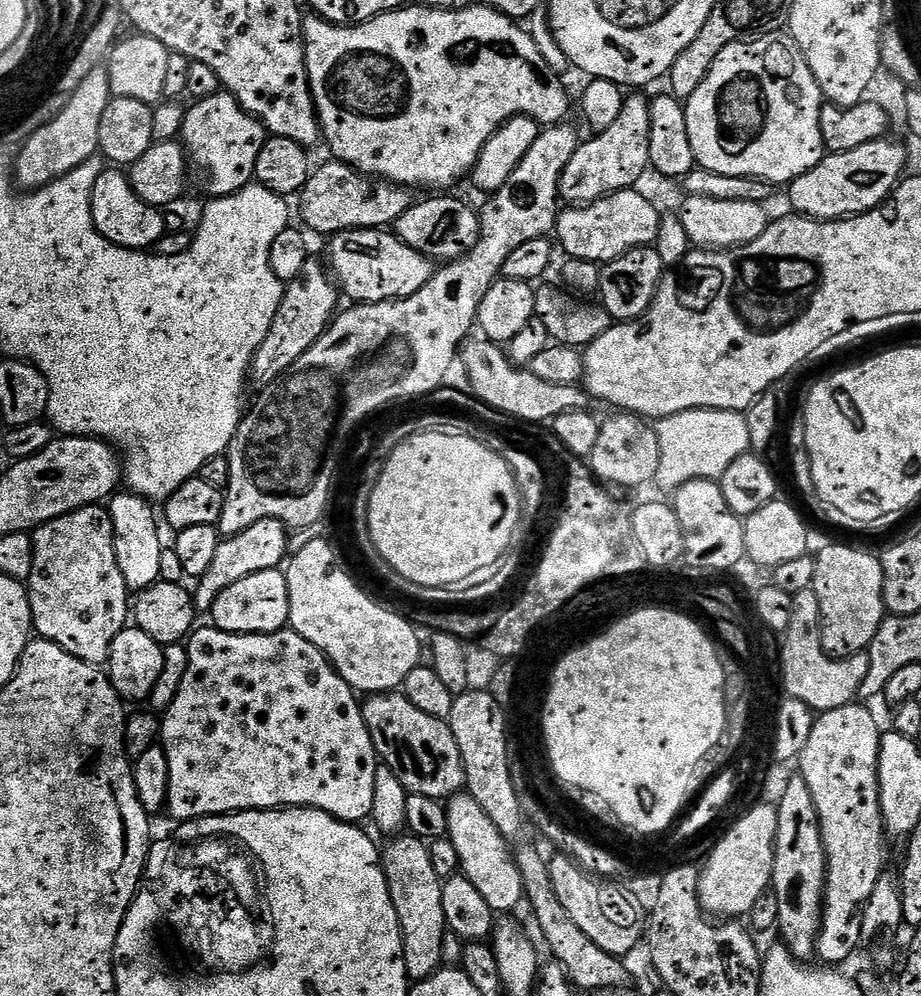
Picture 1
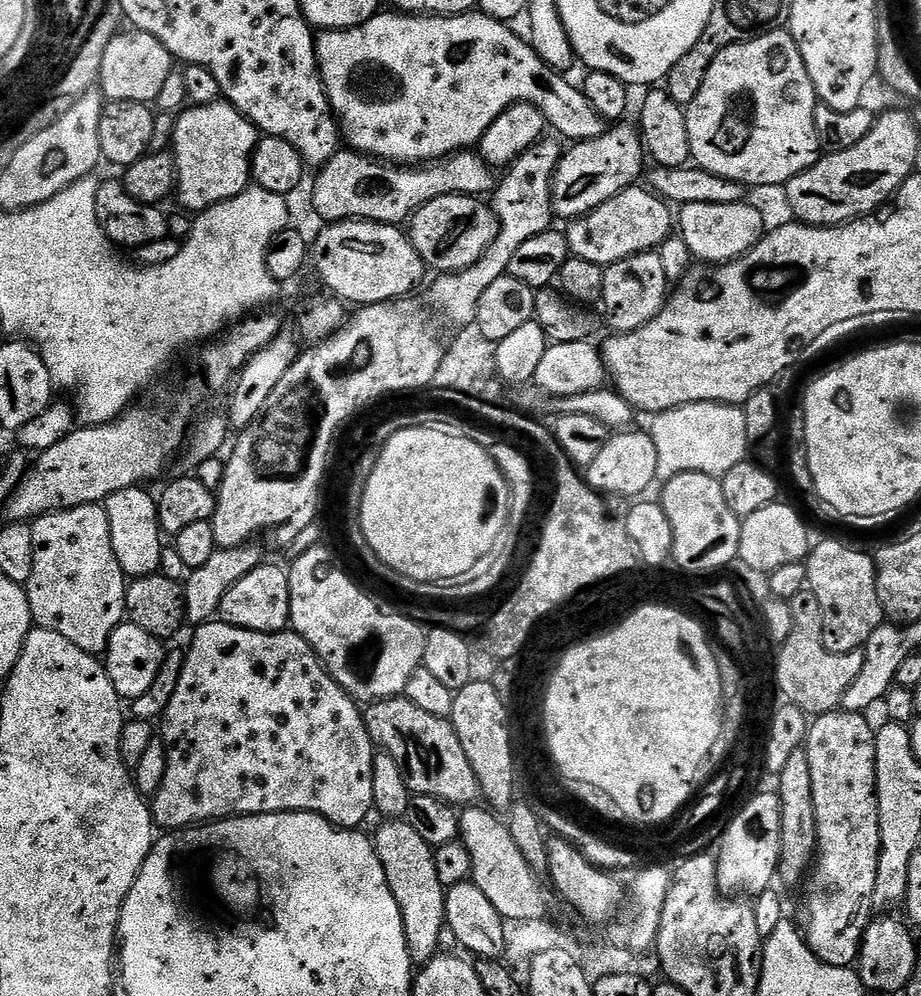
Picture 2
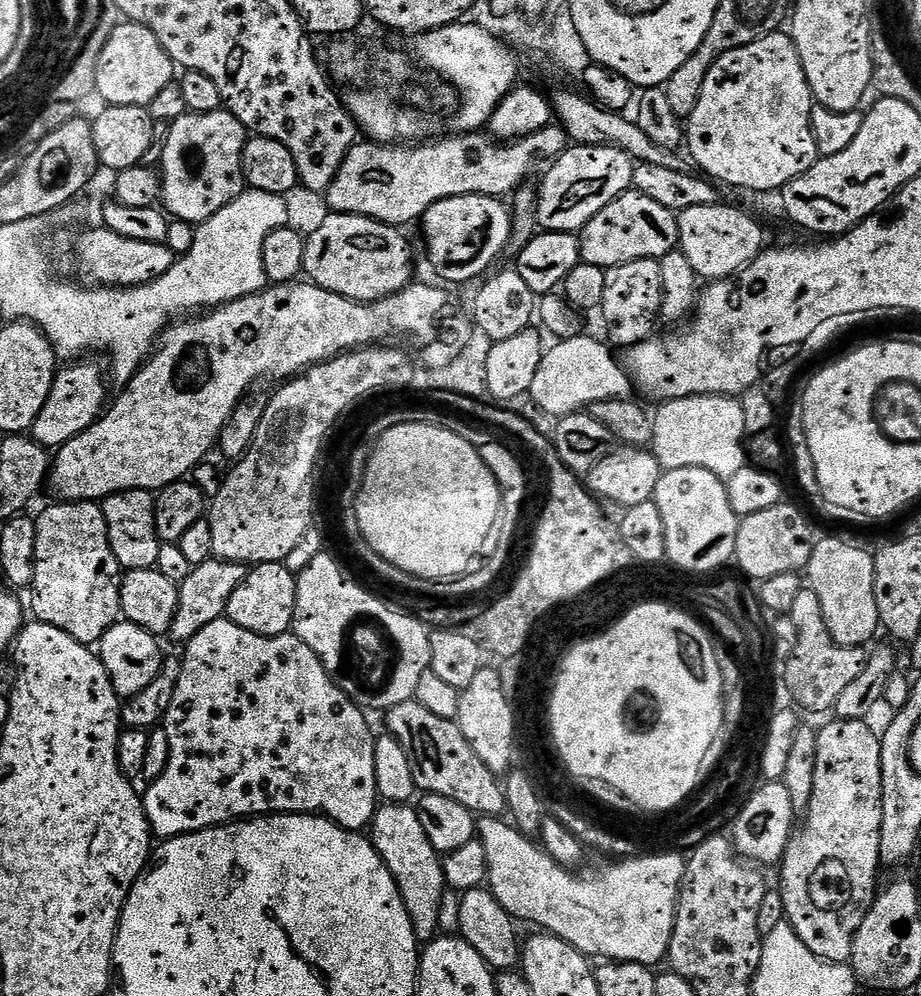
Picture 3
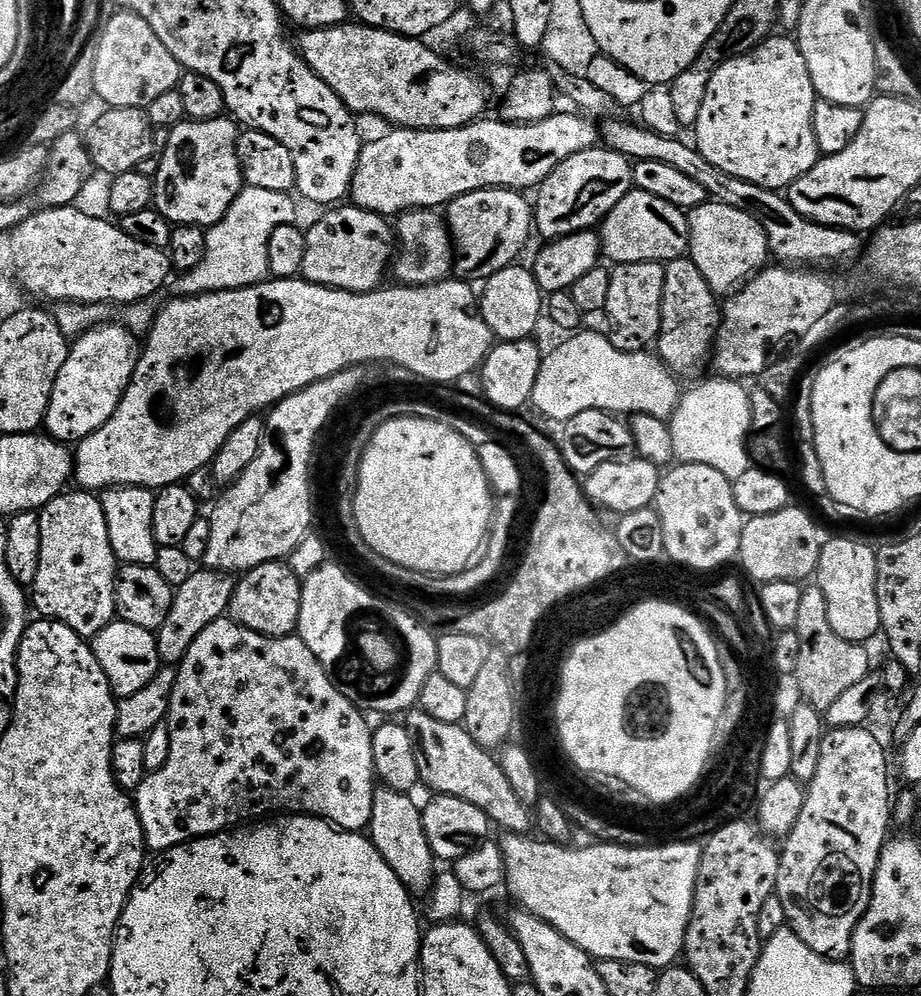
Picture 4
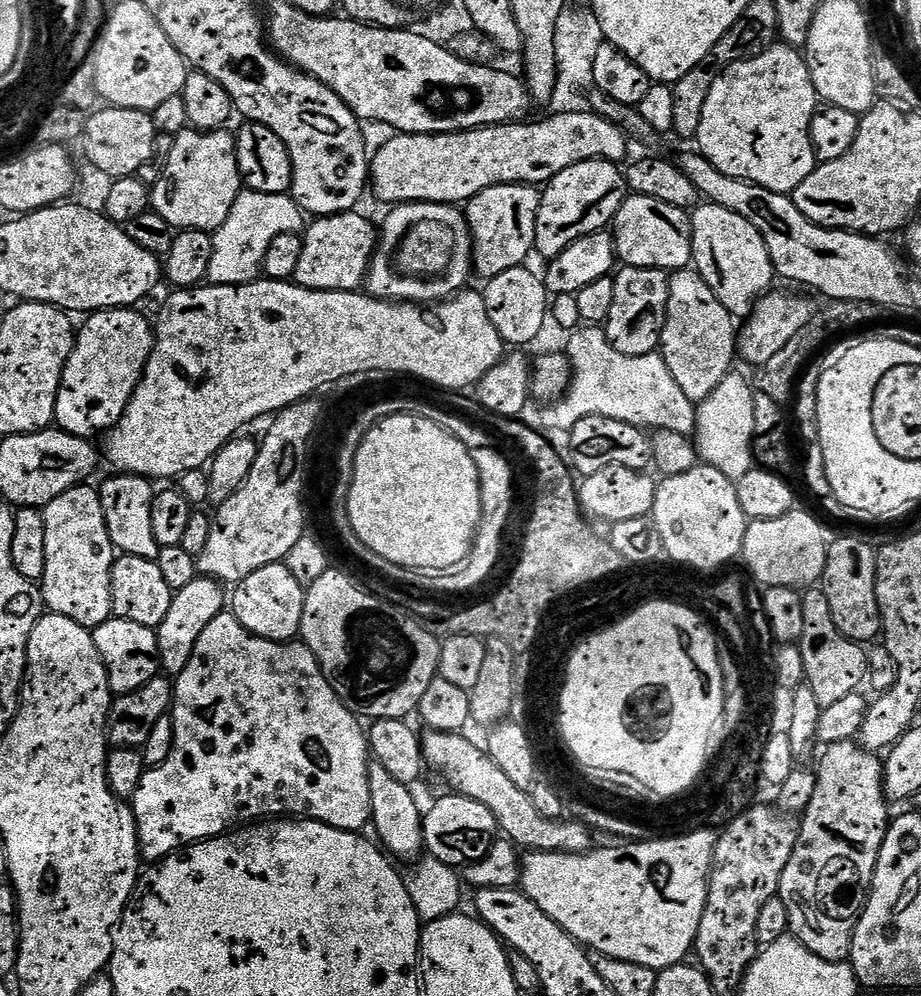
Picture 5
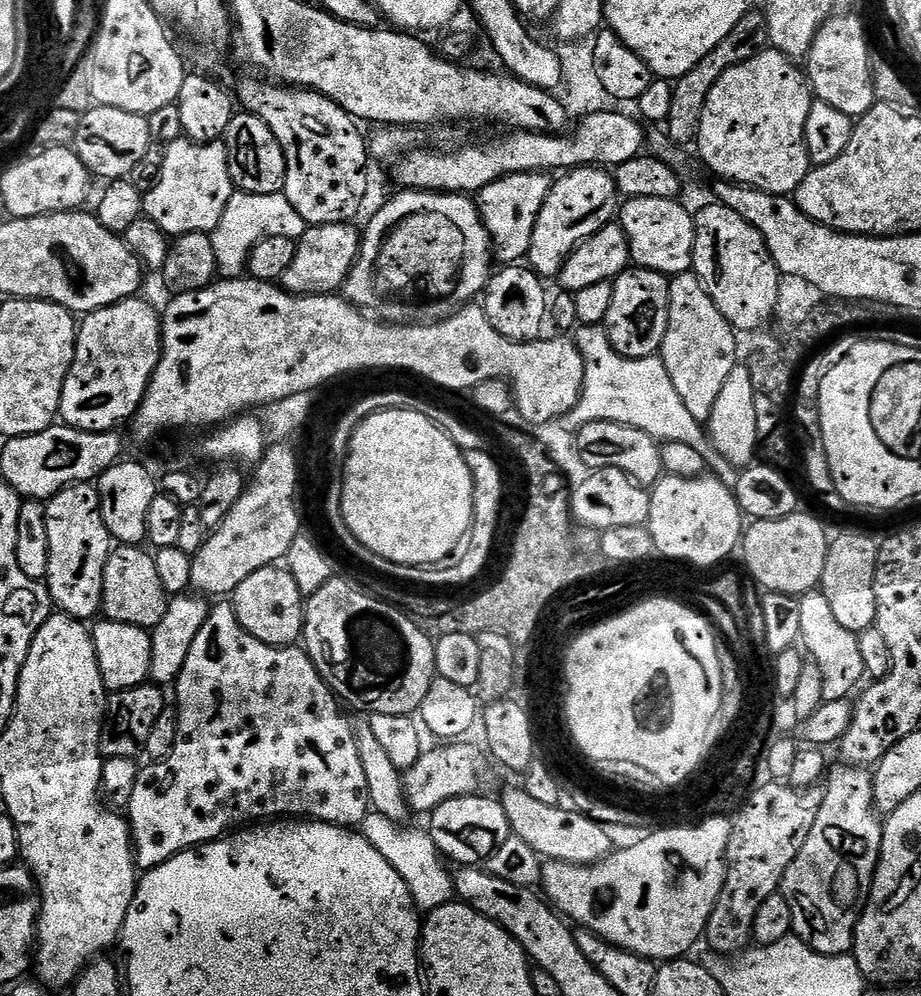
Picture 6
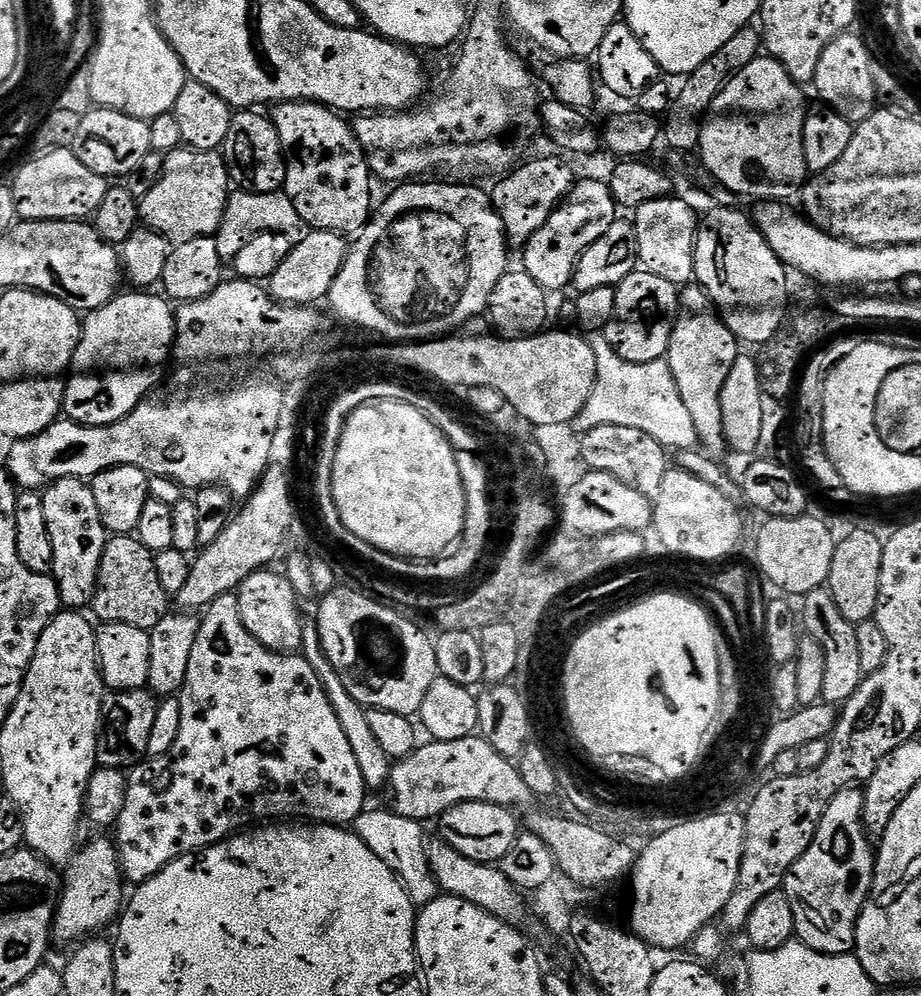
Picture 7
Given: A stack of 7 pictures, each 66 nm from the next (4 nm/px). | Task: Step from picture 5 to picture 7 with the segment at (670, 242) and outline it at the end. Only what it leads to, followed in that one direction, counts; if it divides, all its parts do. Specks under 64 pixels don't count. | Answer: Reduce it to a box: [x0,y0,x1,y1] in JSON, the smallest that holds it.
[634,195,698,286]

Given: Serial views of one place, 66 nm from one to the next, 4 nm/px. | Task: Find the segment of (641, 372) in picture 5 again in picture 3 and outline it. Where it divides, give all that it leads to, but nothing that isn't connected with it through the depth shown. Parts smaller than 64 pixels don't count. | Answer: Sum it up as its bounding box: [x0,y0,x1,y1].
[529,334,632,418]

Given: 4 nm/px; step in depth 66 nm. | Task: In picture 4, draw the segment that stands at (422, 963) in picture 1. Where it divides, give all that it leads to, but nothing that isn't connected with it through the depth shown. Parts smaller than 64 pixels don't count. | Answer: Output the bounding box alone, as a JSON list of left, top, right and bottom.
[367,786,438,894]

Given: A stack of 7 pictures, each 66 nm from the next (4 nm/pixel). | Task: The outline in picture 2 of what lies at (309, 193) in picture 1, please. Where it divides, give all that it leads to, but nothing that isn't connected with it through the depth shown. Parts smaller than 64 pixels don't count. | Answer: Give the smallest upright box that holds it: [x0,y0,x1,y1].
[312,150,498,225]

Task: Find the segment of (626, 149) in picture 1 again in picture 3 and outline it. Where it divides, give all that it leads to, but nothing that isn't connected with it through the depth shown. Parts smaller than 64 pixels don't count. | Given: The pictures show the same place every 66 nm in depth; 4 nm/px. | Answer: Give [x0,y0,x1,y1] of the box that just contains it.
[536,144,633,233]

